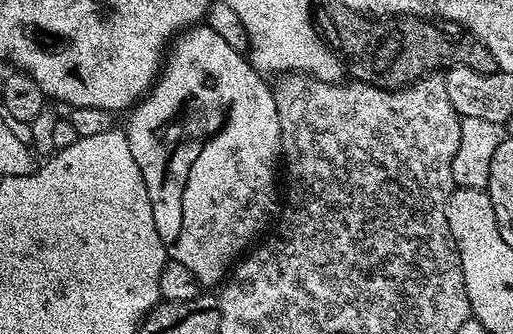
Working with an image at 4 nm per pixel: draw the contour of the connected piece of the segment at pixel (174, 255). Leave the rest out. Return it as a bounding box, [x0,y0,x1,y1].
[126,23,283,287]

